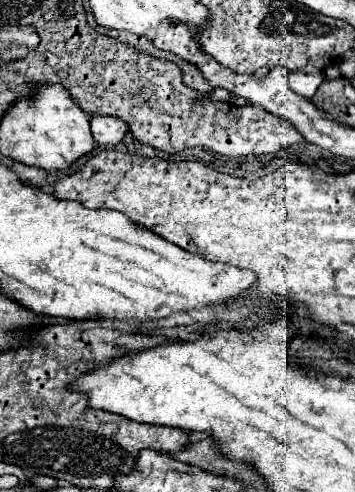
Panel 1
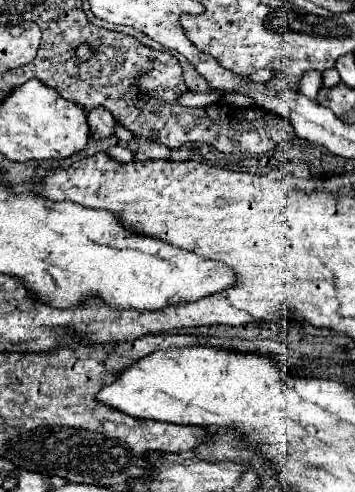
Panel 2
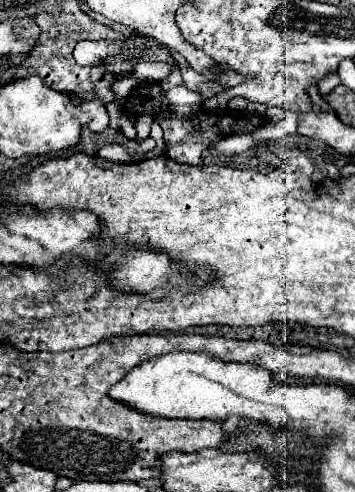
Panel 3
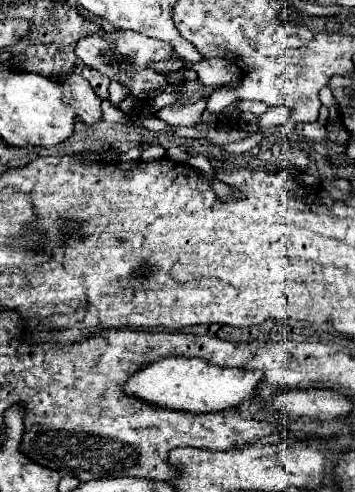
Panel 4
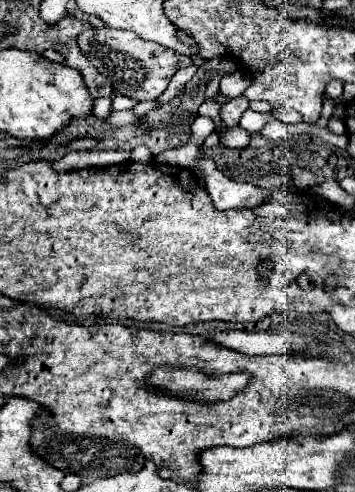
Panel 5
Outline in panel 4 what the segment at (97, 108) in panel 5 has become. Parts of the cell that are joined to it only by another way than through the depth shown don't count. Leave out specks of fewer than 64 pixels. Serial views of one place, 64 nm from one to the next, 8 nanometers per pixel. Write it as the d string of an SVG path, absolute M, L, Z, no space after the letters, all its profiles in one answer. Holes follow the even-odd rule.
M108 99L102 100L101 109L103 112L102 119L104 121L119 123L124 126L130 125L130 123L127 122L126 114L118 108L114 108Z

